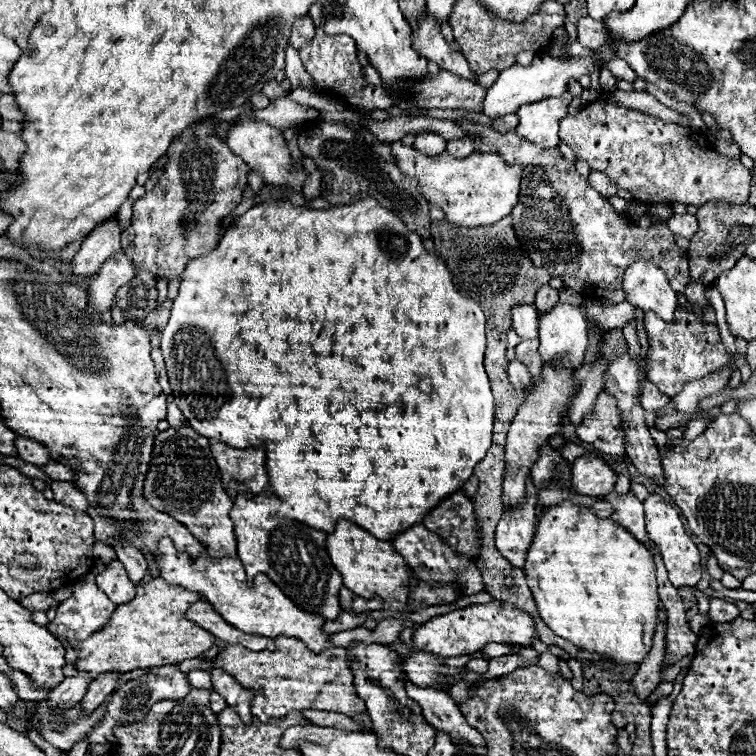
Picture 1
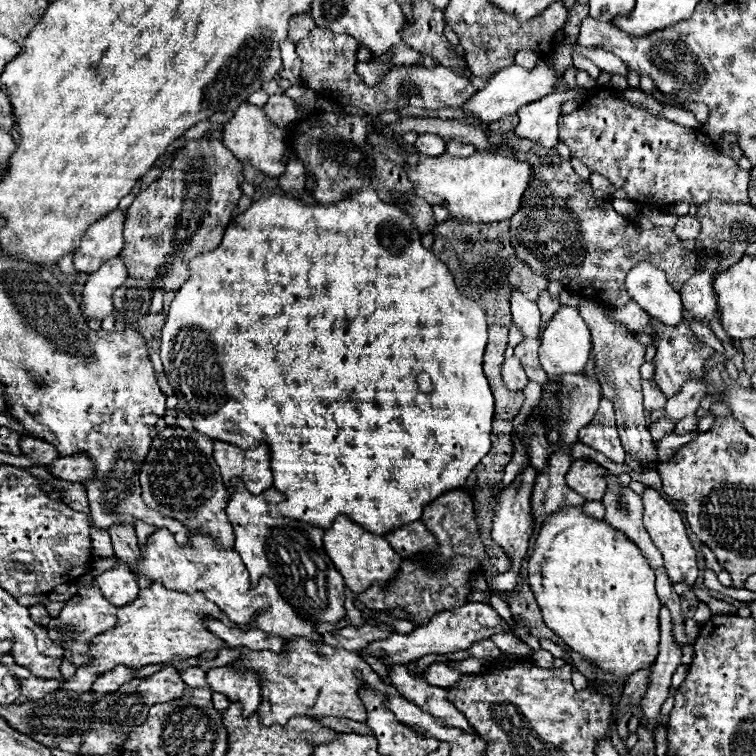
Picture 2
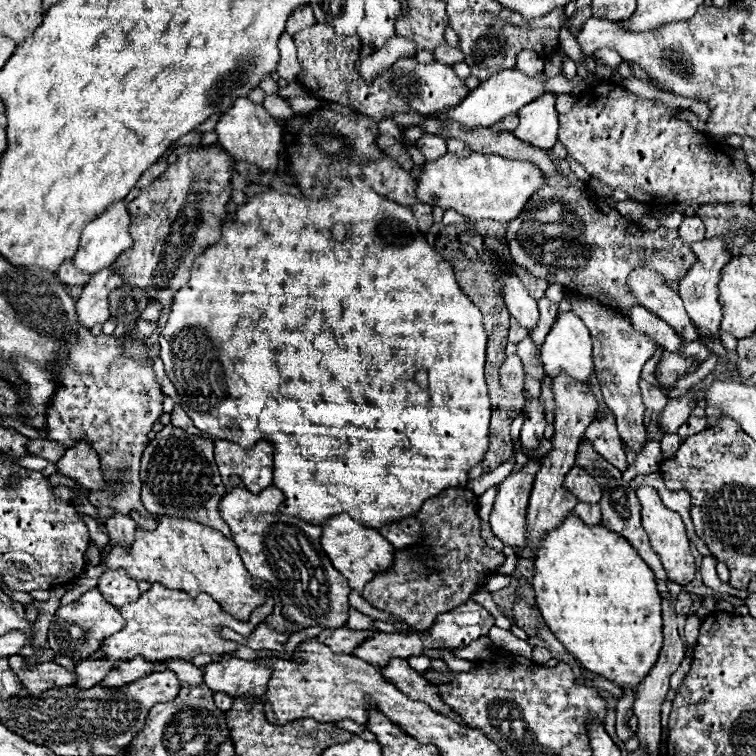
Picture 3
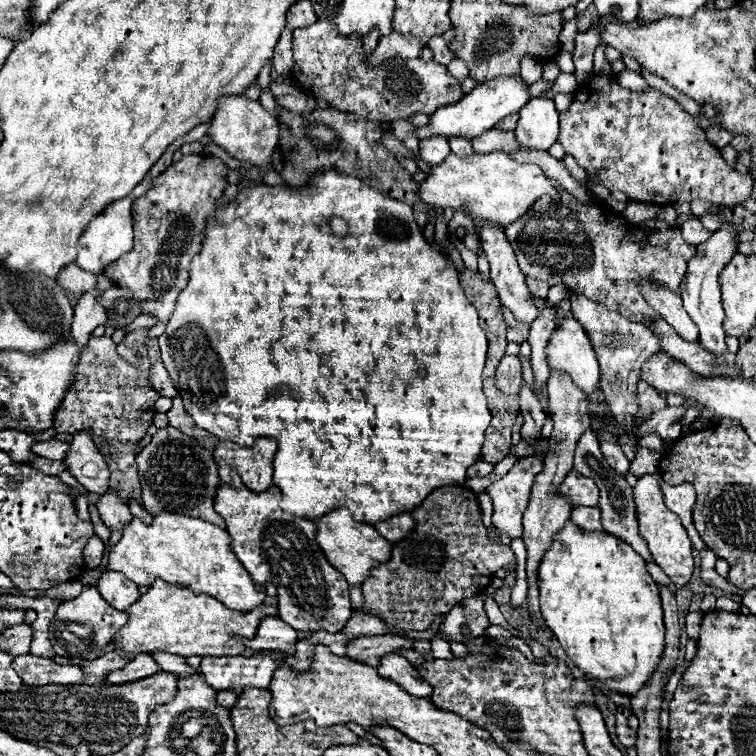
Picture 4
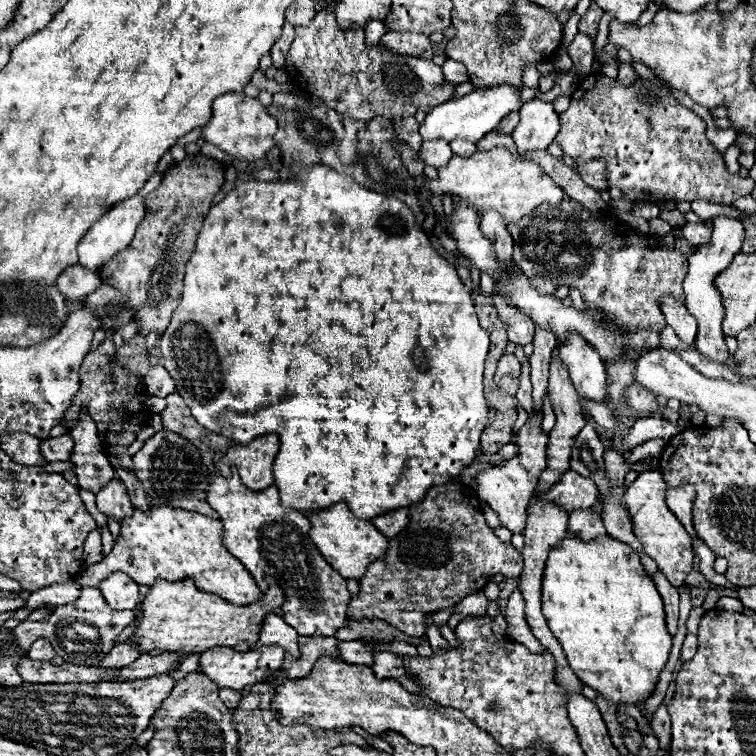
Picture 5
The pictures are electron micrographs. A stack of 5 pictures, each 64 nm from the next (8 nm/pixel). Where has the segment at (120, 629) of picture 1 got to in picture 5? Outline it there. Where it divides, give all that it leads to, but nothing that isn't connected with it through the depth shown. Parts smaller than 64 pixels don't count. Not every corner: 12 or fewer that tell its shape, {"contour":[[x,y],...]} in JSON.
{"contour":[[272,576],[236,606],[192,578],[156,580],[132,638],[140,652],[248,650],[282,614]]}

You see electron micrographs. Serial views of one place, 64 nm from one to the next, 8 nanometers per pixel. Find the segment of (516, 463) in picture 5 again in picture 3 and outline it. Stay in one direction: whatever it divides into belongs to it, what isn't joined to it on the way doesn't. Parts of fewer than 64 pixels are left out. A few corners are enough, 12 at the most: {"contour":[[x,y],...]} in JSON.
{"contour":[[540,462],[496,486],[490,526],[506,546],[526,546],[526,506]]}

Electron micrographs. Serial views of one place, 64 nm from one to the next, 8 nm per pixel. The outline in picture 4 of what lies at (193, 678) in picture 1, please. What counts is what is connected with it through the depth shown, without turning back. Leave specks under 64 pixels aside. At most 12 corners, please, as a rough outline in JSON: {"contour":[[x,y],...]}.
{"contour":[[162,651],[152,654],[162,671],[186,678],[198,670],[188,666],[184,657]]}

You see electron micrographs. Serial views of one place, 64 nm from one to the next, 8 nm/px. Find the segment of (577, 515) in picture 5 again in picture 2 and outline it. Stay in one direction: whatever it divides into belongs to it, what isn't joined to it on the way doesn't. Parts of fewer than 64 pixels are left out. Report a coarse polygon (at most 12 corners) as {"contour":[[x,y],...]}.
{"contour":[[586,502],[580,510],[594,518],[604,518],[602,502]]}

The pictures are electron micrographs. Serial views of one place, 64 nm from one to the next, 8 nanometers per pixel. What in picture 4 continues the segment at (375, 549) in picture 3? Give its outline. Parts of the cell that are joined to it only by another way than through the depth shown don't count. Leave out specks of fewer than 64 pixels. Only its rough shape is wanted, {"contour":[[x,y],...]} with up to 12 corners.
{"contour":[[346,508],[314,522],[328,562],[360,586],[392,544]]}

